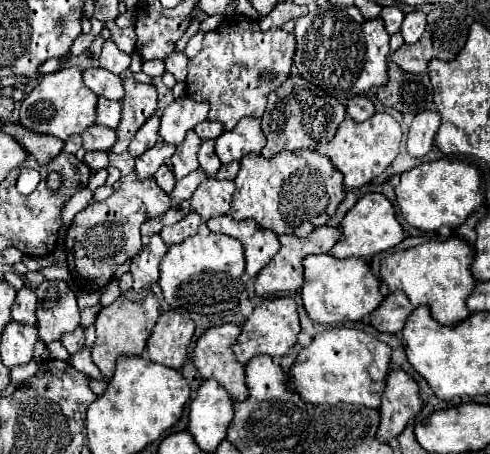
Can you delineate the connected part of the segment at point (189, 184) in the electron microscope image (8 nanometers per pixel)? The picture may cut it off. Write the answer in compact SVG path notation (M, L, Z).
M201 168L193 170L193 172L189 172L185 178L181 178L181 180L175 184L173 192L169 194L169 196L171 196L173 206L175 206L175 204L179 204L181 200L189 200L189 198L191 198L191 194L195 192L195 188L197 188L205 178L207 178L207 174L205 174Z

